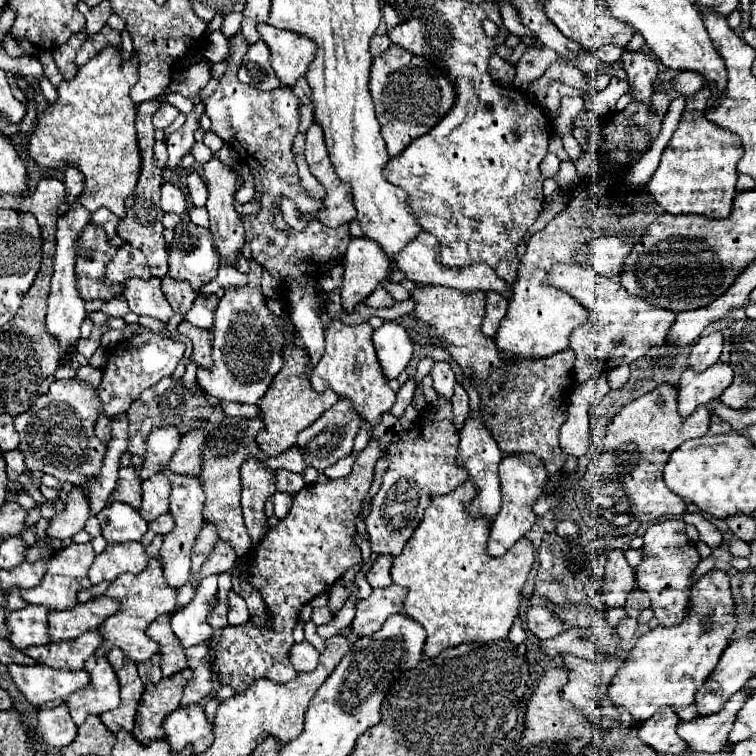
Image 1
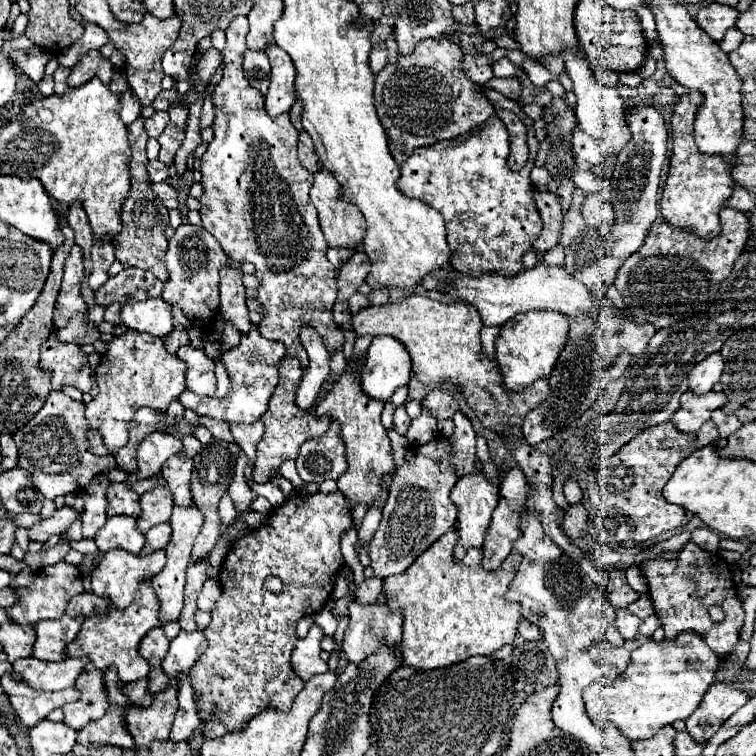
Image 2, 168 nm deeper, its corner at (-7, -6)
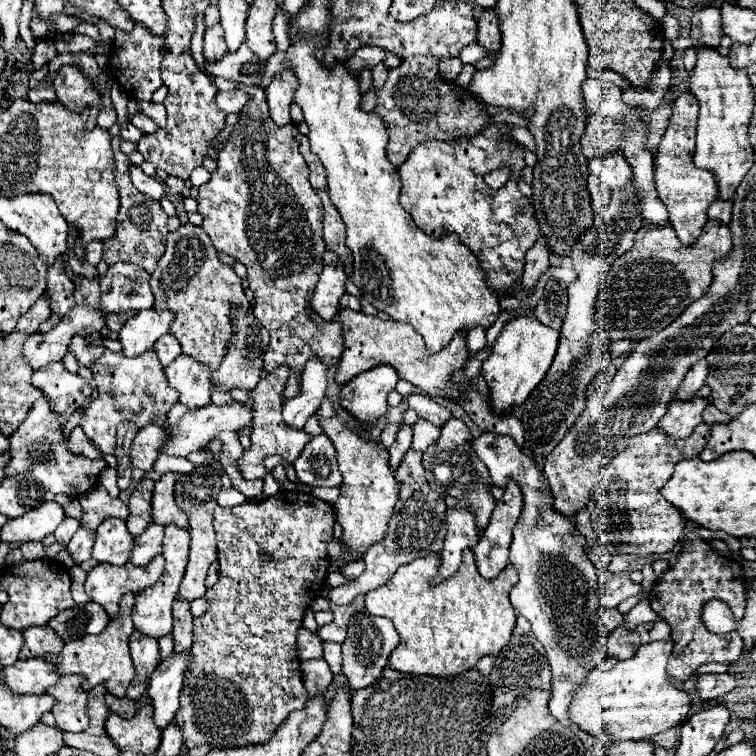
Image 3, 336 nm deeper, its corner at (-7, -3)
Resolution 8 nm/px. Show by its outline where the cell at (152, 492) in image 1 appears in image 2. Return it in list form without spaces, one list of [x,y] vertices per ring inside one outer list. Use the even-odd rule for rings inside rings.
[[[154,488],[150,492],[144,492],[140,496],[140,506],[142,506],[142,516],[136,520],[140,532],[148,532],[152,526],[168,522],[172,514],[172,492],[168,488]]]

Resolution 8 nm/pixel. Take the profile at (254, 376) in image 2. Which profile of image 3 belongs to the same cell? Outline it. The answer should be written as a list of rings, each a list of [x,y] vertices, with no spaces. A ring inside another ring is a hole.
[[[176,403],[170,411],[168,411],[168,427],[166,427],[166,441],[162,445],[162,453],[166,455],[176,455],[176,457],[188,457],[192,451],[204,449],[212,439],[216,439],[216,435],[220,431],[240,431],[244,427],[248,427],[252,423],[252,405],[240,405],[240,403],[232,403],[232,405],[206,405],[204,409],[184,409],[184,405]]]

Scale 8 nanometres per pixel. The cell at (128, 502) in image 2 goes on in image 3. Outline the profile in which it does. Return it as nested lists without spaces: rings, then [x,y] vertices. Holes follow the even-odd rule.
[[[96,485],[88,493],[80,495],[78,501],[82,505],[80,527],[84,527],[88,531],[94,531],[100,525],[100,521],[104,521],[108,517],[118,517],[118,519],[128,517],[128,507],[120,499],[110,497],[102,485]]]

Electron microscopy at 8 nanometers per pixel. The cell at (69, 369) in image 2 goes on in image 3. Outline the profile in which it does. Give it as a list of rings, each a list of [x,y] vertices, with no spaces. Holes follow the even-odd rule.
[[[62,363],[34,371],[32,385],[44,393],[50,409],[60,417],[72,415],[92,393],[92,387],[80,375],[68,373]]]

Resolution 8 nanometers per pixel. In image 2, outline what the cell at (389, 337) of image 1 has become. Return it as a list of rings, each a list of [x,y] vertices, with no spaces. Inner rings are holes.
[[[376,336],[360,372],[362,390],[376,400],[388,400],[394,390],[408,386],[410,376],[412,360],[404,344],[394,336]]]

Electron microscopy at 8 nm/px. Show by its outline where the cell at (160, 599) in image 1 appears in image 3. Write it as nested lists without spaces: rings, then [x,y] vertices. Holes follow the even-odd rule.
[[[128,595],[128,597],[122,597],[120,599],[120,611],[118,611],[118,617],[112,619],[108,623],[108,627],[98,633],[98,635],[88,635],[88,637],[82,637],[80,641],[72,641],[72,643],[66,643],[58,661],[48,661],[52,665],[58,667],[58,673],[60,675],[66,675],[66,673],[76,673],[76,675],[82,675],[84,677],[84,683],[80,685],[80,689],[84,691],[90,691],[94,689],[96,685],[106,685],[106,691],[114,697],[124,697],[132,677],[136,675],[134,673],[134,665],[132,665],[132,659],[130,659],[130,653],[128,653],[128,637],[130,633],[134,631],[134,625],[132,625],[132,601],[134,601],[136,595]]]

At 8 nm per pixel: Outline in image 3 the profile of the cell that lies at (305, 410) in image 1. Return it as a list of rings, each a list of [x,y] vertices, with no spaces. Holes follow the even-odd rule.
[[[280,367],[274,373],[268,373],[266,377],[262,377],[256,385],[254,391],[250,391],[250,399],[252,399],[252,407],[254,407],[254,417],[252,417],[252,437],[250,437],[250,447],[244,449],[242,457],[238,459],[238,469],[242,473],[244,479],[264,479],[264,459],[268,455],[280,455],[284,461],[292,463],[296,461],[296,457],[302,453],[304,445],[312,439],[306,431],[298,431],[298,429],[288,429],[288,425],[284,425],[282,421],[282,393],[284,393],[284,385],[288,379],[288,367]]]

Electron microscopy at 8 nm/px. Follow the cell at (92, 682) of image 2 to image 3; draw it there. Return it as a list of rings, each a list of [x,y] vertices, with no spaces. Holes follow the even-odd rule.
[[[64,675],[58,679],[56,685],[48,687],[46,693],[56,699],[52,713],[56,717],[56,727],[60,731],[80,733],[88,727],[88,715],[84,713],[88,693],[80,689],[80,677]]]

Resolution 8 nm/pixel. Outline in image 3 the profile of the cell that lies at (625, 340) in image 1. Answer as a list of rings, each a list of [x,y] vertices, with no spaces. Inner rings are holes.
[[[476,327],[472,329],[467,335],[467,349],[469,357],[472,354],[482,349],[486,345],[486,329]]]

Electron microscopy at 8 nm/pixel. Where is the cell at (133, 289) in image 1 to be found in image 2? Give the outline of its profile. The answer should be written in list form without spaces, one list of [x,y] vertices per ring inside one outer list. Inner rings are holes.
[[[148,298],[142,302],[122,306],[122,324],[134,332],[148,332],[152,336],[168,336],[172,332],[172,306],[162,298]]]

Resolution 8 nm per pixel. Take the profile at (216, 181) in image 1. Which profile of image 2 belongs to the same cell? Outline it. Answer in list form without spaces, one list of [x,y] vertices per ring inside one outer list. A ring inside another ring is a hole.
[[[228,256],[228,264],[220,270],[220,314],[230,318],[244,334],[250,330],[250,310],[246,306],[246,286],[242,278],[244,272],[240,262]]]

